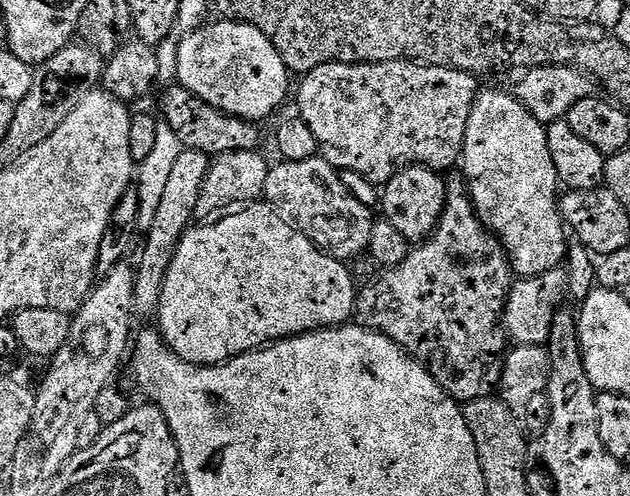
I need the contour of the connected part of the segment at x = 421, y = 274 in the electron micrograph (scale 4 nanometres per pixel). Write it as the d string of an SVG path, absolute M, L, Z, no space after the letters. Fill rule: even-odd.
M451 174L446 177L447 204L443 207L443 213L439 219L439 225L426 240L416 243L414 247L406 253L403 260L392 263L384 267L384 272L379 272L367 285L358 289L355 298L354 319L358 327L369 328L372 332L380 332L382 336L387 336L397 346L401 346L413 359L418 360L426 368L427 373L439 383L454 400L468 402L473 399L481 399L486 396L494 397L497 389L503 382L503 362L509 351L509 337L504 331L503 309L506 306L507 296L511 292L513 285L513 269L510 260L507 259L507 251L504 250L502 242L493 232L488 232L487 227L480 222L475 207L471 201L471 193L467 190L467 182L462 175Z

